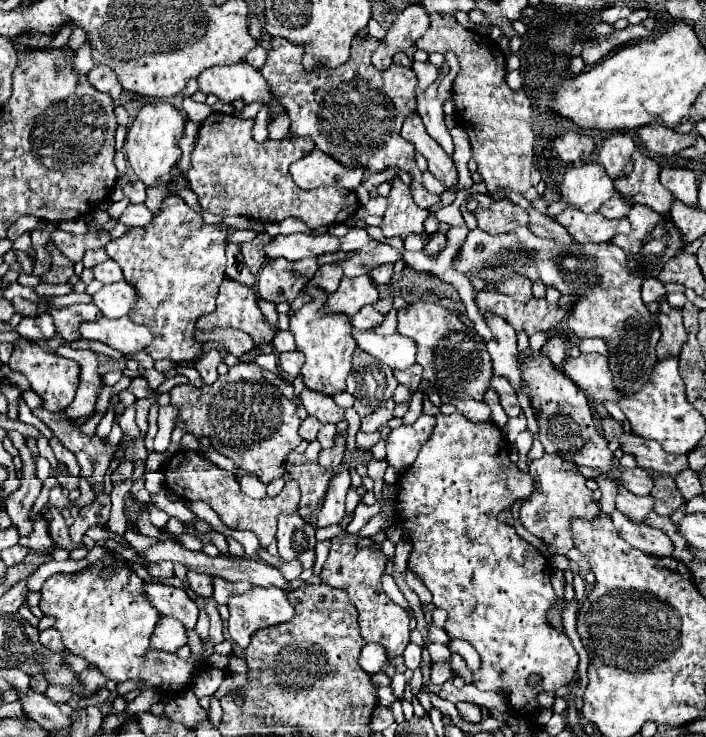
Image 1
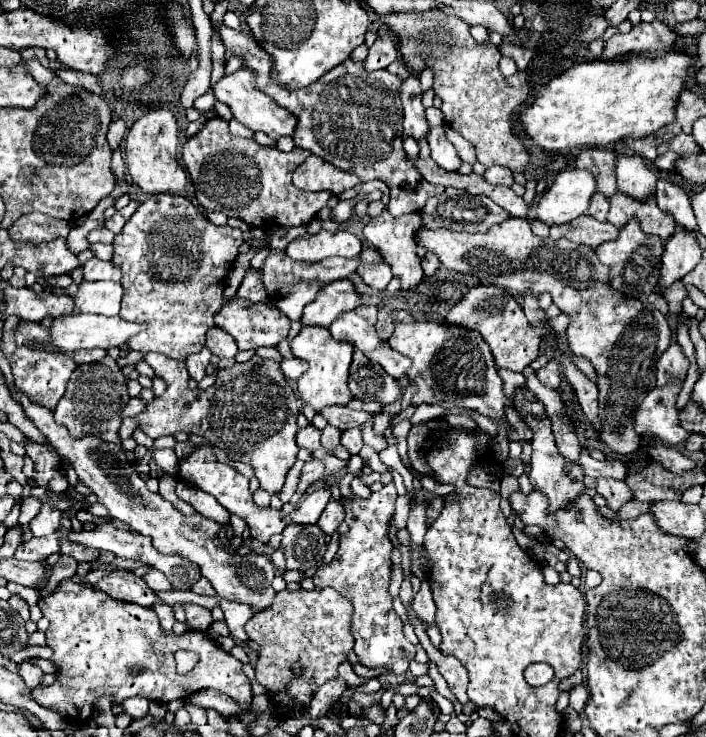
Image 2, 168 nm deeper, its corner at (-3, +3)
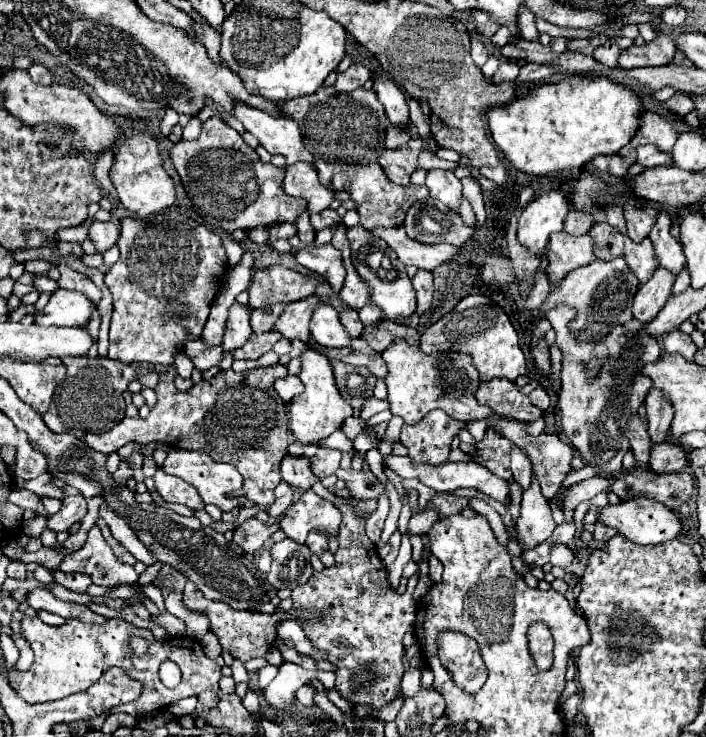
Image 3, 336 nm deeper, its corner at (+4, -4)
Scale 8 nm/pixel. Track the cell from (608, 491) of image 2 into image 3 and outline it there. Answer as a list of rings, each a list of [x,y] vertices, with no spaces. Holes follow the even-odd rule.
[[[594,476],[594,478],[588,478],[588,480],[582,480],[578,484],[572,484],[566,498],[564,498],[564,516],[565,521],[571,521],[573,519],[576,506],[584,500],[590,500],[594,498],[596,494],[600,492],[608,492],[610,490],[610,480],[606,478],[600,478],[600,476]]]

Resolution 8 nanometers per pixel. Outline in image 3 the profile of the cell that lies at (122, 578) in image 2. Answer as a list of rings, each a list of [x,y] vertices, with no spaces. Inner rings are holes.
[[[56,570],[52,572],[54,576],[54,582],[72,590],[72,592],[84,592],[88,586],[90,586],[90,580],[88,576],[80,576],[80,574],[64,574],[62,570]]]

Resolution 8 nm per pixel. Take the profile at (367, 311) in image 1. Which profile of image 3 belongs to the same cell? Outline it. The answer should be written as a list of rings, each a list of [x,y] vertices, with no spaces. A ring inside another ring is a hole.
[[[342,310],[340,312],[340,322],[344,326],[344,330],[348,332],[350,338],[358,338],[362,334],[362,322],[358,318],[358,312],[352,312],[352,310]]]

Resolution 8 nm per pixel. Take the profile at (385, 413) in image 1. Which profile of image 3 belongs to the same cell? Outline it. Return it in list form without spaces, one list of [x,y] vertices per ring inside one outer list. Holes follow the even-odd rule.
[[[320,446],[318,452],[314,456],[310,456],[310,470],[316,478],[326,478],[330,474],[336,472],[336,468],[340,466],[340,458],[342,458],[342,452],[340,450],[332,450],[332,448],[326,448],[326,446]]]

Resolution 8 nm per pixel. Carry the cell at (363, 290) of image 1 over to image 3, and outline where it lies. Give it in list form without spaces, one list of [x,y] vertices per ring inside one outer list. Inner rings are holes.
[[[308,296],[304,300],[286,304],[284,312],[280,314],[280,318],[276,320],[276,324],[272,326],[272,330],[280,332],[286,340],[302,340],[308,342],[310,332],[308,332],[308,320],[312,318],[312,308],[322,302],[318,296]]]

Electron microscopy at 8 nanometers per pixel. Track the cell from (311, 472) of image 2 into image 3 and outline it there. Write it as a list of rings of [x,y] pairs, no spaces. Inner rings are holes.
[[[280,482],[280,484],[276,486],[276,490],[274,490],[274,494],[276,494],[276,502],[274,502],[272,506],[268,506],[266,512],[268,512],[272,518],[280,518],[280,516],[284,516],[284,512],[288,510],[288,506],[292,504],[292,500],[294,500],[294,490],[288,488],[288,484]]]

